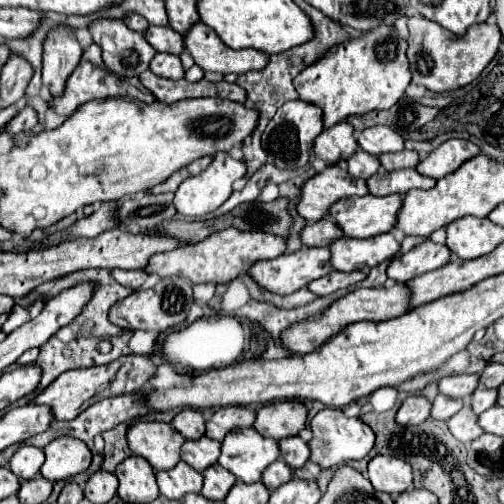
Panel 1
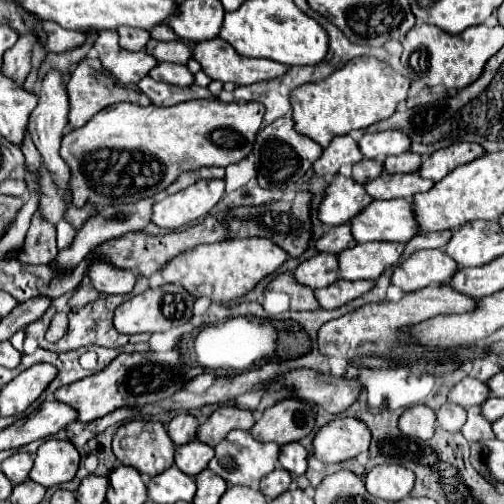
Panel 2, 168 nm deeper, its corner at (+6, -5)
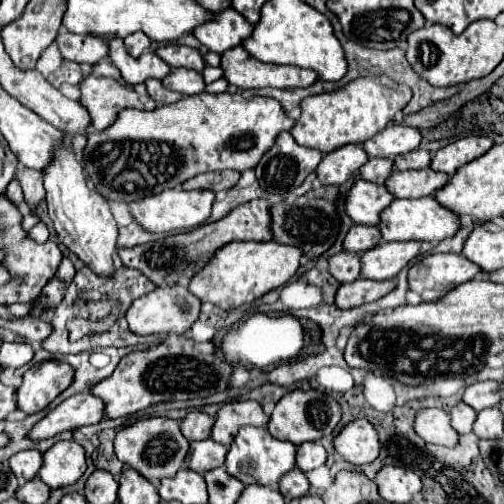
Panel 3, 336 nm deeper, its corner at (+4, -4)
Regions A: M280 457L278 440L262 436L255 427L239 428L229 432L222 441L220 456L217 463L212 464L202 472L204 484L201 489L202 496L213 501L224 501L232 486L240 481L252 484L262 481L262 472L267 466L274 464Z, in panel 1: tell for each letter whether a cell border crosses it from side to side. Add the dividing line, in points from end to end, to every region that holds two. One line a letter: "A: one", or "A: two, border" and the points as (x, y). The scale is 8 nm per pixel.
A: two, border (217, 461), (227, 470), (238, 480)

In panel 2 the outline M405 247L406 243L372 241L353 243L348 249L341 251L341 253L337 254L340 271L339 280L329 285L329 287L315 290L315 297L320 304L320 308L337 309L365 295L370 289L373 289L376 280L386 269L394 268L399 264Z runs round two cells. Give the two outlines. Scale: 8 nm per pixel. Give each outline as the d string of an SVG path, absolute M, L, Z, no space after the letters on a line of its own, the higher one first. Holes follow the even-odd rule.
M372 241L353 243L337 254L340 278L348 281L376 281L388 268L400 262L406 243Z
M339 278L329 287L315 290L315 297L320 308L337 309L365 295L370 289L373 289L375 282L373 280L348 281L348 279Z

